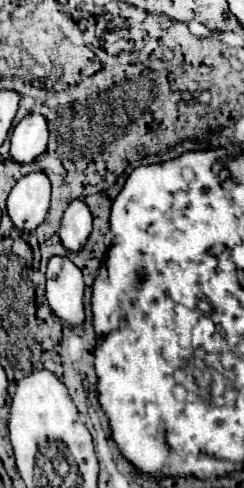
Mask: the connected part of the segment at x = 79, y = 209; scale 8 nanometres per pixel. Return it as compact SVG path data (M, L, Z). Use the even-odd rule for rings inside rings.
M72 200L64 212L62 226L60 226L62 244L68 250L78 252L82 244L88 240L90 232L92 232L92 214L88 204L84 200Z

